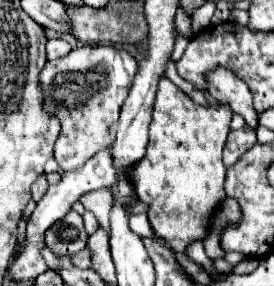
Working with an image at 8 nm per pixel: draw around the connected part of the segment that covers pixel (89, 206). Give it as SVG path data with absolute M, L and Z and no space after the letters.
M98 189L98 191L86 193L80 201L86 207L86 211L90 211L90 213L96 215L96 219L102 225L102 229L108 231L110 211L112 211L112 193L110 193L110 189Z

